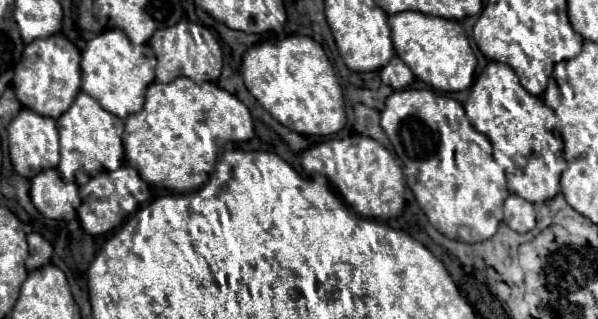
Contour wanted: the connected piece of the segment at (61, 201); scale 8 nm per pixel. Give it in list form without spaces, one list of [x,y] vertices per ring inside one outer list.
[[[47,169],[47,171],[41,171],[37,173],[33,179],[31,179],[30,196],[33,205],[37,207],[37,211],[47,219],[63,220],[69,222],[76,218],[77,208],[81,204],[79,197],[78,185],[76,183],[65,181],[61,179],[59,171],[57,169]]]

